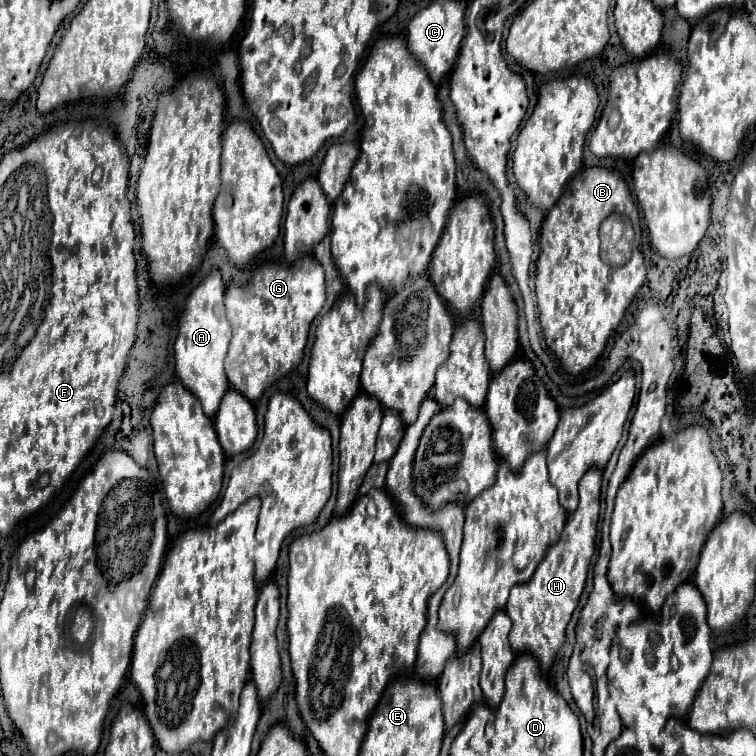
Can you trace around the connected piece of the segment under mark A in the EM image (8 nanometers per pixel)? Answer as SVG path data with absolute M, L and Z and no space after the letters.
M218 270L210 272L210 276L204 278L204 282L192 290L186 300L186 308L180 316L180 330L174 344L176 374L182 384L200 400L204 412L210 418L216 416L220 400L230 388L228 378L224 374L224 358L232 338L232 328L224 312L224 290L226 284L222 282Z

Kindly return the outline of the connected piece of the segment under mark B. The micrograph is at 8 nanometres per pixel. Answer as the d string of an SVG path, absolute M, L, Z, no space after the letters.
M584 168L570 180L568 188L564 190L556 206L548 212L540 228L542 252L536 262L536 282L534 282L536 286L534 292L538 302L538 320L544 332L546 346L556 354L564 372L568 374L582 374L598 360L598 356L604 352L608 344L608 338L614 334L616 326L622 322L628 306L632 304L634 296L638 294L638 290L646 280L644 256L636 244L630 260L624 266L610 266L600 258L600 224L614 212L628 216L634 222L636 232L640 234L638 208L622 176L608 168Z

